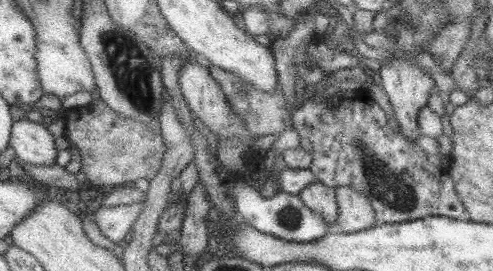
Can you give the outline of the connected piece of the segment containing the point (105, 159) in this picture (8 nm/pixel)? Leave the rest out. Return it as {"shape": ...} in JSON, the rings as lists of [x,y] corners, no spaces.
{"shape":[[[100,97],[96,103],[90,102],[84,107],[77,107],[72,113],[65,113],[62,119],[64,137],[69,144],[67,150],[80,155],[80,172],[84,173],[89,185],[123,187],[138,179],[150,181],[158,174],[166,145],[160,135],[159,123],[154,119],[148,125],[142,125],[138,121],[120,117],[108,109]]]}

